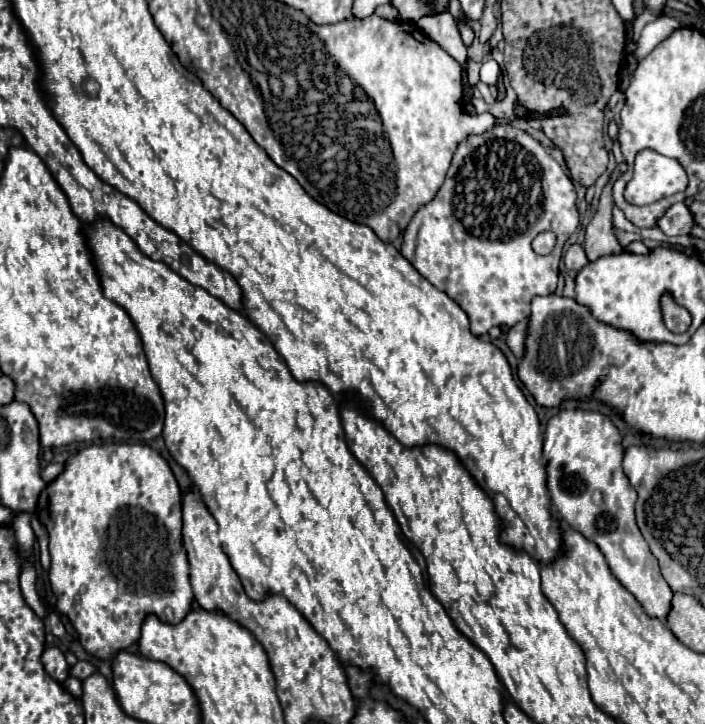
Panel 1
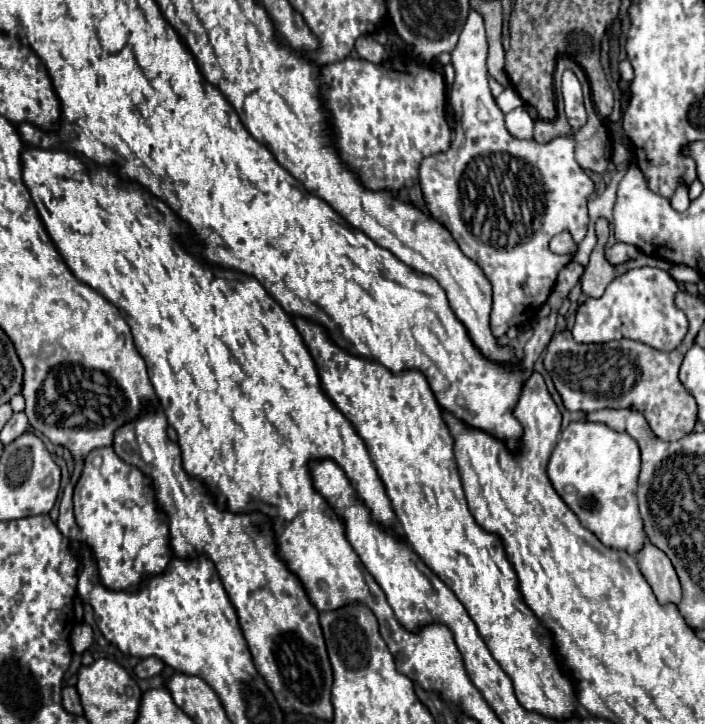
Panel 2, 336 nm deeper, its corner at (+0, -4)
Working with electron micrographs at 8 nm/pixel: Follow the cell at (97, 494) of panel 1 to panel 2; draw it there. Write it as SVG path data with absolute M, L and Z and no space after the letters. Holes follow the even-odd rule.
M96 448L86 456L82 476L74 490L74 516L86 544L98 562L100 580L110 590L134 590L142 576L160 574L170 562L168 522L156 508L152 480L126 464L108 448Z

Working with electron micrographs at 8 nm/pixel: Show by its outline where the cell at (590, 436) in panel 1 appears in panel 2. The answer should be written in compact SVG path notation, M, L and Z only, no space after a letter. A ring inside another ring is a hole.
M572 422L562 430L548 462L548 478L554 490L578 520L592 530L604 546L626 550L628 554L636 554L646 538L636 502L639 474L640 450L636 440L606 424Z

